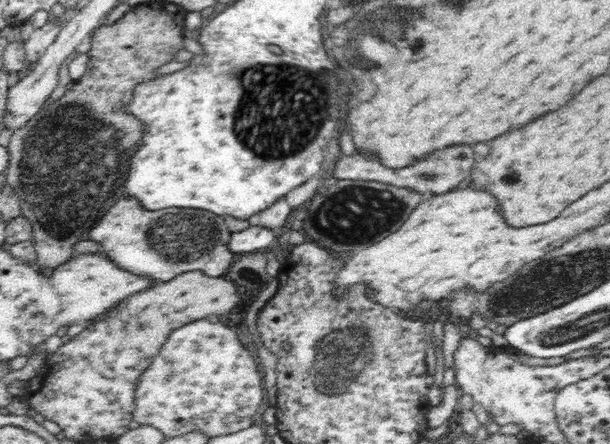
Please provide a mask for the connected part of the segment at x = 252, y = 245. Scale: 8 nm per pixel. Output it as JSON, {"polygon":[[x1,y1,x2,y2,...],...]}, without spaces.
{"polygon":[[250,225,240,232,233,232,227,245,230,252,239,256,248,252,267,251,277,238,269,228]]}

